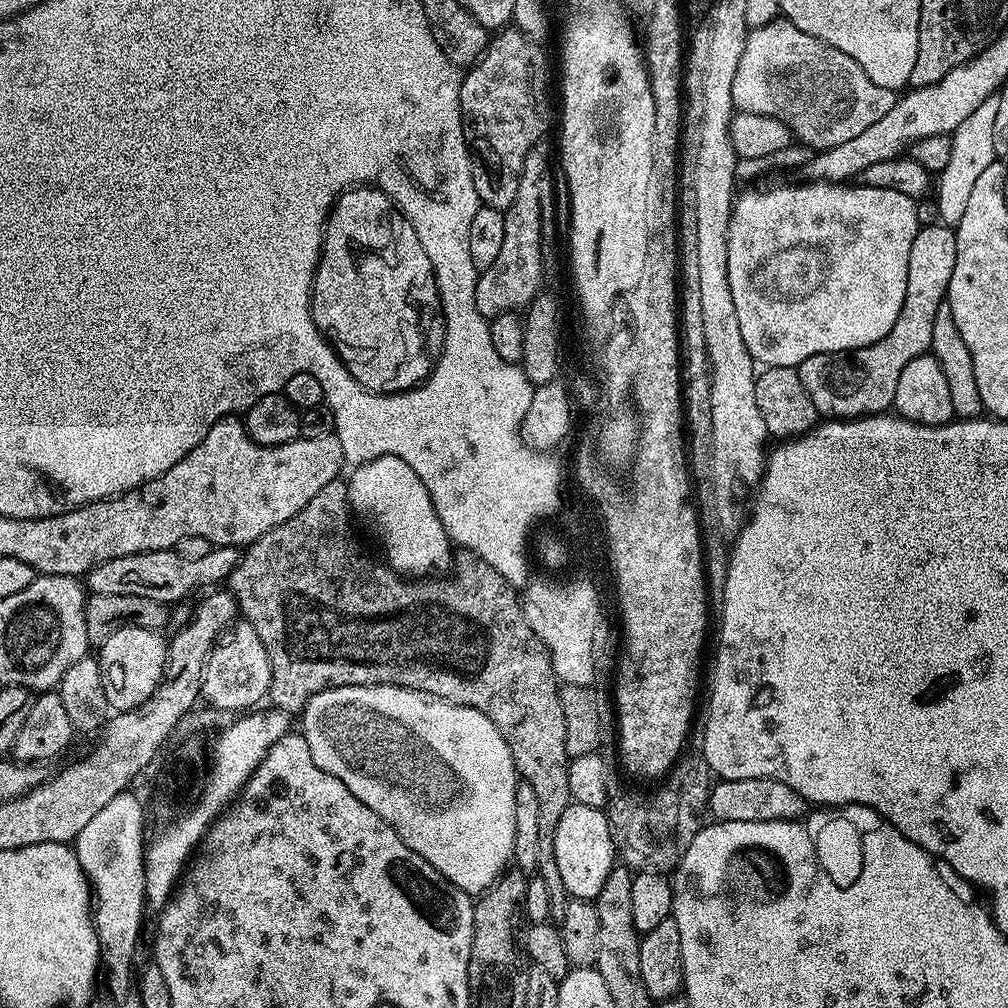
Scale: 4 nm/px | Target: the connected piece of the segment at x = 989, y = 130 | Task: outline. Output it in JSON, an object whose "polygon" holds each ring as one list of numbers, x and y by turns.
{"polygon":[[996,94,986,97,982,104,972,114,969,114,957,130,951,134,949,165,942,173,939,173,936,184,936,191,938,190,937,219,948,227,955,228,958,222,962,220,975,179,997,159,994,150,994,123,998,116,1000,101,999,95]]}

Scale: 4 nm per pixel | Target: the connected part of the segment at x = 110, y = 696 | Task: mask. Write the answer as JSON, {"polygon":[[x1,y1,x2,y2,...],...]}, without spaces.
{"polygon":[[123,628,110,638,106,638,104,644,99,645,98,659,102,670,102,686,106,686,106,698,109,709,116,712,132,712,142,702,146,702,154,694,156,687,164,681,164,667,168,665,168,640,160,632,151,632,141,628]]}

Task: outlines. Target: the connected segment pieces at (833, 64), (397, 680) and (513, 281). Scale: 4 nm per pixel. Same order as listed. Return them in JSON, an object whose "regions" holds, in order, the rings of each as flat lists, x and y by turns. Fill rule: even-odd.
{"regions":[[[783,18,771,20,747,33,737,73,734,74,732,96,736,110,762,114,787,124,793,137,811,150,833,148,857,137,862,130,869,129,874,122,885,117,898,99,893,89,870,82,870,78,866,78,866,70,862,70,850,54,842,54,842,50,798,30,798,26]],[[337,478,326,482,306,506,294,518,282,522,282,526,274,526,262,538,258,538,253,544,243,549,238,566,229,574,226,581,227,591,236,599,239,615,254,626,258,638,262,638,262,646,266,646,266,654,270,658,272,667,272,690,270,700,275,707,289,714,303,713,308,700,314,694,318,694,327,688,338,686,370,686,371,684,393,684,399,688,409,688,415,692,424,692,427,696,437,696,439,700,445,700,458,706,466,706,486,714,494,726,498,726,498,734,506,738,506,746,510,746,512,761,516,764,516,771,523,783,529,784,534,794,538,794,538,875,546,882,546,890,550,890,550,917,559,922,564,917,564,911,569,902,568,891,564,889,562,874,558,874,558,858,554,858,554,830,558,818,566,814,568,805,572,803,570,794,570,774,568,773,569,755,566,750,566,717,562,715,562,702,560,701,561,685,552,669,552,659,546,650,546,646,530,630,530,626,524,620,524,609,521,597,517,589,502,578,486,562,482,562,476,556,464,554,455,561,456,576,449,580,432,580,436,578,401,578,387,563,371,560,366,553,360,552,360,544,352,533,352,520,350,505,348,503,348,485,343,479]],[[534,146,522,162,522,178,518,182,518,194,514,202,504,212,506,231,502,241,502,251,490,266,490,270,476,277,476,305,486,317,501,316,507,312,519,313,541,295,544,284,544,267,548,264,548,251,556,240,556,184,552,181,552,164,540,146]]]}

